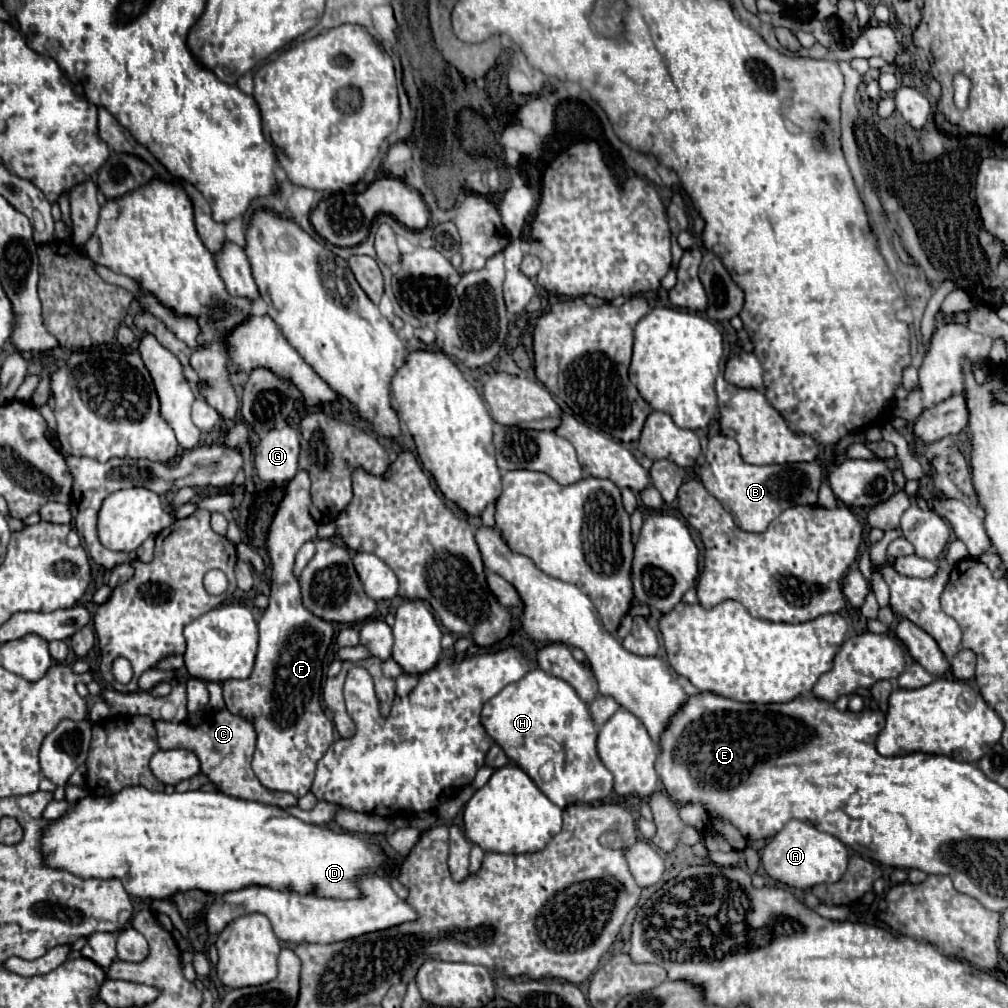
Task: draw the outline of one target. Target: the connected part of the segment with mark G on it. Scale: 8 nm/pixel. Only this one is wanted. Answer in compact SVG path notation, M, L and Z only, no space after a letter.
M292 425L272 429L254 451L258 477L268 483L288 483L298 471L300 433Z

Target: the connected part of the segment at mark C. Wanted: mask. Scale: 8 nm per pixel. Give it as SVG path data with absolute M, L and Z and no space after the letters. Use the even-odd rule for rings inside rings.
M222 709L218 713L208 715L200 725L190 725L186 721L174 723L174 721L156 721L158 731L158 743L160 749L190 749L198 755L202 773L216 783L216 787L238 799L252 799L256 803L276 803L276 807L292 807L296 805L296 797L282 791L270 791L266 789L258 777L252 771L252 755L256 747L256 731L248 719L242 715L234 715L228 709Z

